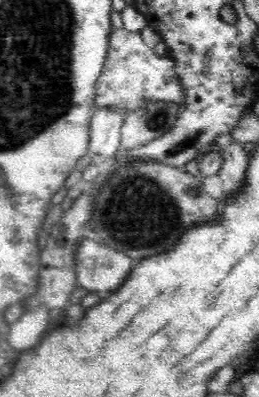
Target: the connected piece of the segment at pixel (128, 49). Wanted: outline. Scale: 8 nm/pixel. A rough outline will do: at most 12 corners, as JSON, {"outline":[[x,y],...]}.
{"outline":[[113,30],[97,108],[125,115],[152,101],[184,103],[169,55],[140,32]]}

